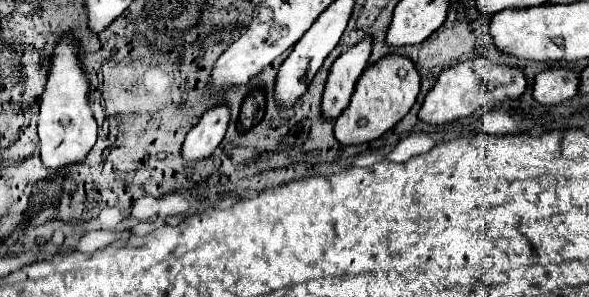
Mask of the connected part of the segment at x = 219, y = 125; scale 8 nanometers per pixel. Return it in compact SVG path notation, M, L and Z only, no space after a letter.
M227 106L209 108L199 120L199 124L193 126L191 132L187 134L181 156L187 162L199 162L199 160L209 158L215 152L215 148L221 144L227 122L229 122Z

